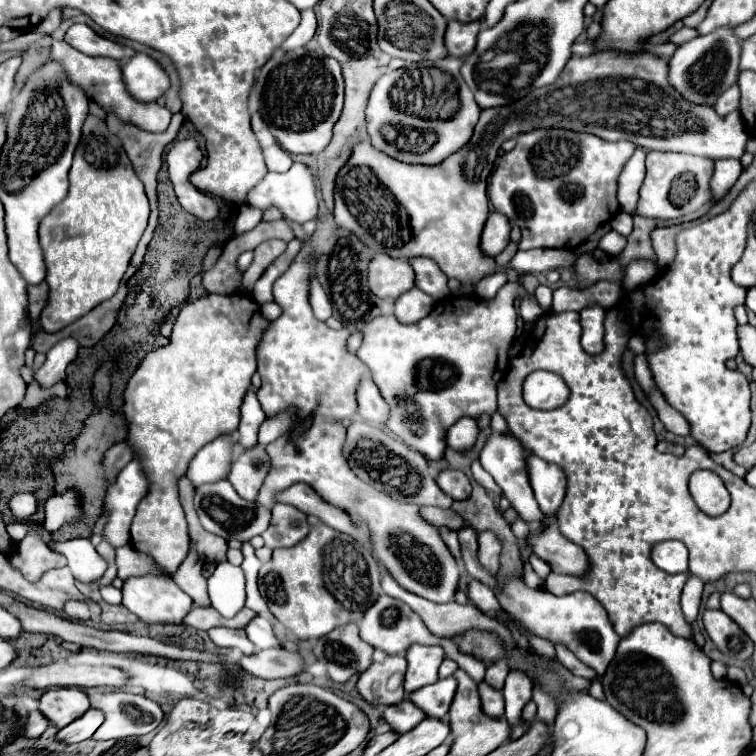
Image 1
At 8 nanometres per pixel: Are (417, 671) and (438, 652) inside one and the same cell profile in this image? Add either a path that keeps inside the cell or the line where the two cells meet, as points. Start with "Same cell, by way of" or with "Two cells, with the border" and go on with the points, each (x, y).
Same cell, by way of (428, 663)

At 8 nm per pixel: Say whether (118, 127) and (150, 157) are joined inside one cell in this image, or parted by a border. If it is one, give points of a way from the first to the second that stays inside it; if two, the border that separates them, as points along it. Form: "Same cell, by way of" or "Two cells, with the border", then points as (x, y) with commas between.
Same cell, by way of (132, 142)

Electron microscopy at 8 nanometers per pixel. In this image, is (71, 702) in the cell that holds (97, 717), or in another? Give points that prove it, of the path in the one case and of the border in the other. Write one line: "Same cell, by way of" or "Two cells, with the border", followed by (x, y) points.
Two cells, with the border (57, 730), (63, 729), (72, 721), (78, 719), (78, 717), (82, 717), (91, 708)

